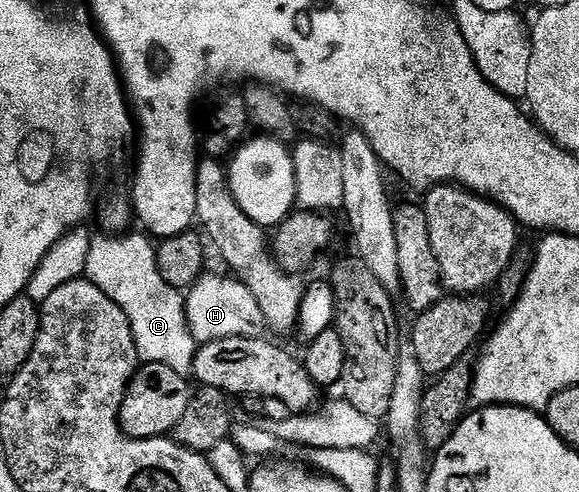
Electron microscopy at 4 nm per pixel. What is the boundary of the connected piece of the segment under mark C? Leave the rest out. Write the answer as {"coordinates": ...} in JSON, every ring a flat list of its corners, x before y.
{"coordinates":[[134,231,95,235,88,246,85,279,104,290,104,294,108,294,108,298,128,314,142,364,172,366,176,374,189,377,194,370,196,341,186,321,183,293,168,286,160,275,155,241,145,231]]}

